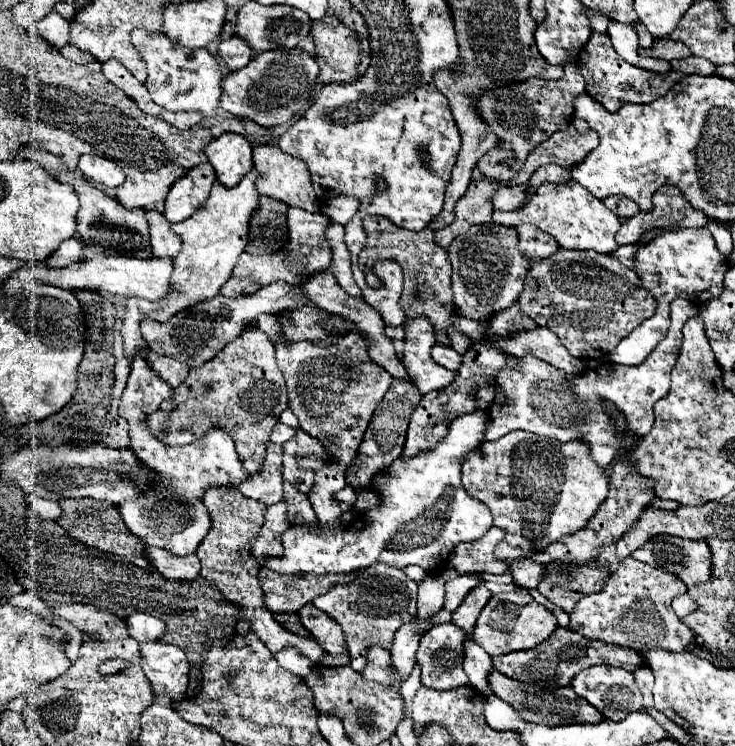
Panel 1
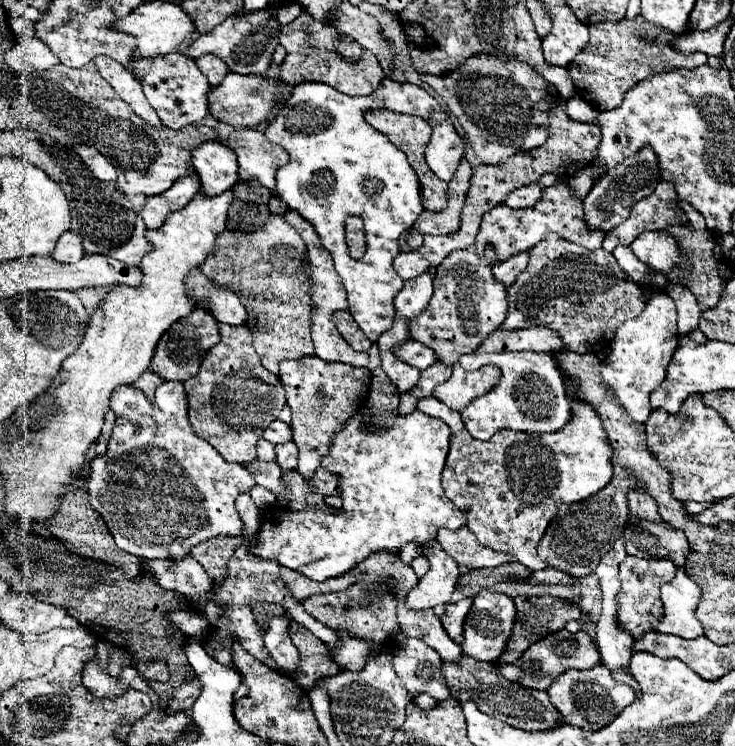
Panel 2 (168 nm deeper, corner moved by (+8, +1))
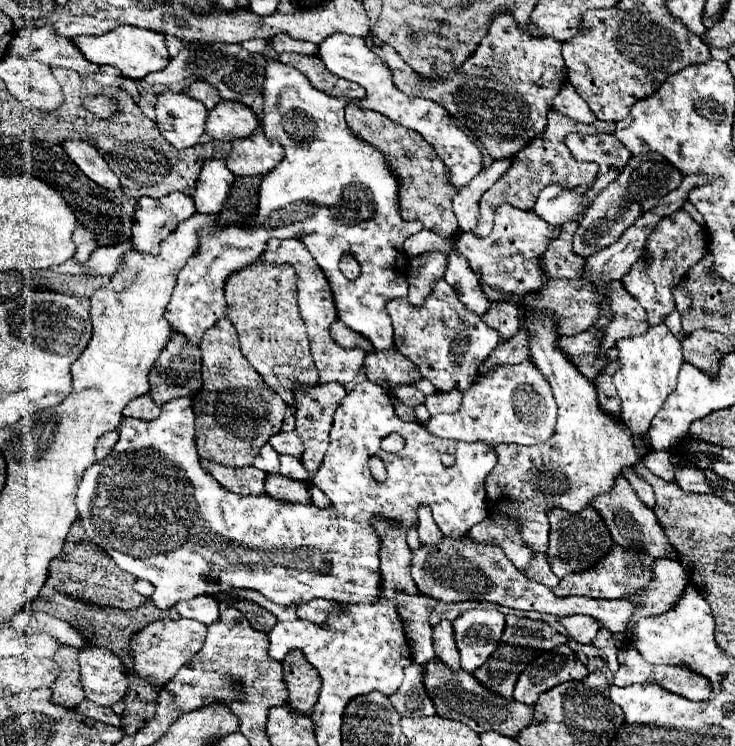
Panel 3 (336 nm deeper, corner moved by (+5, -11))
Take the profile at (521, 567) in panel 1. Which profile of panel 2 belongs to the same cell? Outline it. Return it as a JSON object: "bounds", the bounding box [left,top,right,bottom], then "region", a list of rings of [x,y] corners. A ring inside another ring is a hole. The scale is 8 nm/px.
{"bounds":[528,568,576,584],"region":[[[544,568],[544,570],[536,570],[530,578],[528,584],[574,584],[576,578],[560,572],[558,568]]]}

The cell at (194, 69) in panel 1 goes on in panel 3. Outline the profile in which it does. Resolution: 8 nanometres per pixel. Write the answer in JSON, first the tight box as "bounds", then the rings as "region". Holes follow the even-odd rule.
{"bounds":[155,92,207,150],"region":[[[185,92],[161,94],[155,102],[155,112],[161,136],[179,150],[195,146],[205,132],[207,108],[197,100],[189,100]]]}

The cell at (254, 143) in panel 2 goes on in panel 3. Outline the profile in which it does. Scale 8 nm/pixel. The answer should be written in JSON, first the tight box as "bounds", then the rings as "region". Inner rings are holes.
{"bounds":[227,130,283,176],"region":[[[261,130],[253,136],[233,140],[231,144],[233,150],[227,158],[227,166],[235,176],[263,176],[283,160],[283,148],[267,140]]]}

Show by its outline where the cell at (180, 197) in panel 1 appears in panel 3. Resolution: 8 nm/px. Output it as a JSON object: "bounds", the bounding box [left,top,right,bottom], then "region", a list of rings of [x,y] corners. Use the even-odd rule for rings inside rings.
{"bounds":[131,192,195,254],"region":[[[171,192],[165,198],[139,198],[133,214],[131,242],[135,252],[159,254],[159,244],[177,228],[181,220],[195,214],[191,196]]]}

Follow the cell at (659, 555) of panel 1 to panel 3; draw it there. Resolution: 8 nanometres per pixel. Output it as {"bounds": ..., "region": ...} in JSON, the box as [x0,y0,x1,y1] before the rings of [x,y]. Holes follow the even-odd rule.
{"bounds":[589,474,671,558],"region":[[[619,474],[613,482],[613,488],[605,494],[595,496],[589,506],[593,510],[597,510],[597,514],[603,518],[603,522],[609,528],[611,538],[621,544],[621,546],[637,546],[641,550],[647,550],[653,558],[663,558],[663,552],[667,552],[667,548],[671,548],[663,528],[657,524],[657,518],[653,514],[651,508],[647,508],[635,494],[635,488],[631,488],[631,484],[627,484],[625,476]]]}

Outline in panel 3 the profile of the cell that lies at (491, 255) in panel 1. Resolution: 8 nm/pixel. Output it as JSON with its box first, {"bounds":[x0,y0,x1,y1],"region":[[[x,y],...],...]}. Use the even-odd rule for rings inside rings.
{"bounds":[387,278,499,392],"region":[[[443,278],[435,284],[431,294],[421,304],[421,310],[409,304],[407,298],[395,298],[387,304],[389,316],[395,330],[395,348],[407,356],[439,392],[459,390],[465,392],[471,386],[471,380],[477,378],[479,364],[487,360],[493,348],[499,344],[499,336],[487,328],[479,316],[467,312]]]}

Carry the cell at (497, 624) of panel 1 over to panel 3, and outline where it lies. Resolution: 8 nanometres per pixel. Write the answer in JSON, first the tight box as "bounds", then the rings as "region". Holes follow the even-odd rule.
{"bounds":[453,610,505,672],"region":[[[469,610],[453,622],[455,644],[465,672],[475,672],[491,656],[503,634],[503,620],[505,616],[497,610]]]}

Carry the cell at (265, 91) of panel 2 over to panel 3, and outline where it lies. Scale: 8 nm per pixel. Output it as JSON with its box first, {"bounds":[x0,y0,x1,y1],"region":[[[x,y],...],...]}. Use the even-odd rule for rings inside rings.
{"bounds":[205,102,259,140],"region":[[[219,102],[207,116],[207,124],[205,124],[205,132],[215,138],[215,140],[235,140],[235,138],[245,138],[245,136],[251,136],[255,134],[259,128],[257,120],[255,120],[255,114],[251,108],[243,108],[241,104],[223,104]]]}

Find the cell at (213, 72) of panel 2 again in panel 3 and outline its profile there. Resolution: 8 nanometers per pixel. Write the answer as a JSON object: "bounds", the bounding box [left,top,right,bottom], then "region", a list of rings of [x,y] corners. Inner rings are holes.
{"bounds":[187,82,221,110],"region":[[[195,82],[189,86],[187,94],[193,98],[193,100],[199,100],[205,104],[207,110],[215,108],[221,100],[219,100],[219,92],[215,92],[215,88],[211,88],[211,84],[205,84],[205,82]]]}

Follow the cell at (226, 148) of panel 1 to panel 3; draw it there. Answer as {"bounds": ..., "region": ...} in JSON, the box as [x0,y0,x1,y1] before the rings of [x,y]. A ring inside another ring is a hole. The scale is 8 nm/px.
{"bounds":[195,160,235,214],"region":[[[207,160],[195,184],[195,210],[199,214],[219,214],[235,176],[223,160]]]}

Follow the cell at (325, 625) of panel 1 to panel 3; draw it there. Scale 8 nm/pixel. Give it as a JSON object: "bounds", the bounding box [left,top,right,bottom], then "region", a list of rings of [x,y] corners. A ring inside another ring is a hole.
{"bounds":[281,652,319,716],"region":[[[289,652],[281,664],[283,682],[289,692],[287,704],[305,716],[311,716],[319,696],[319,674],[303,660],[303,652]]]}

